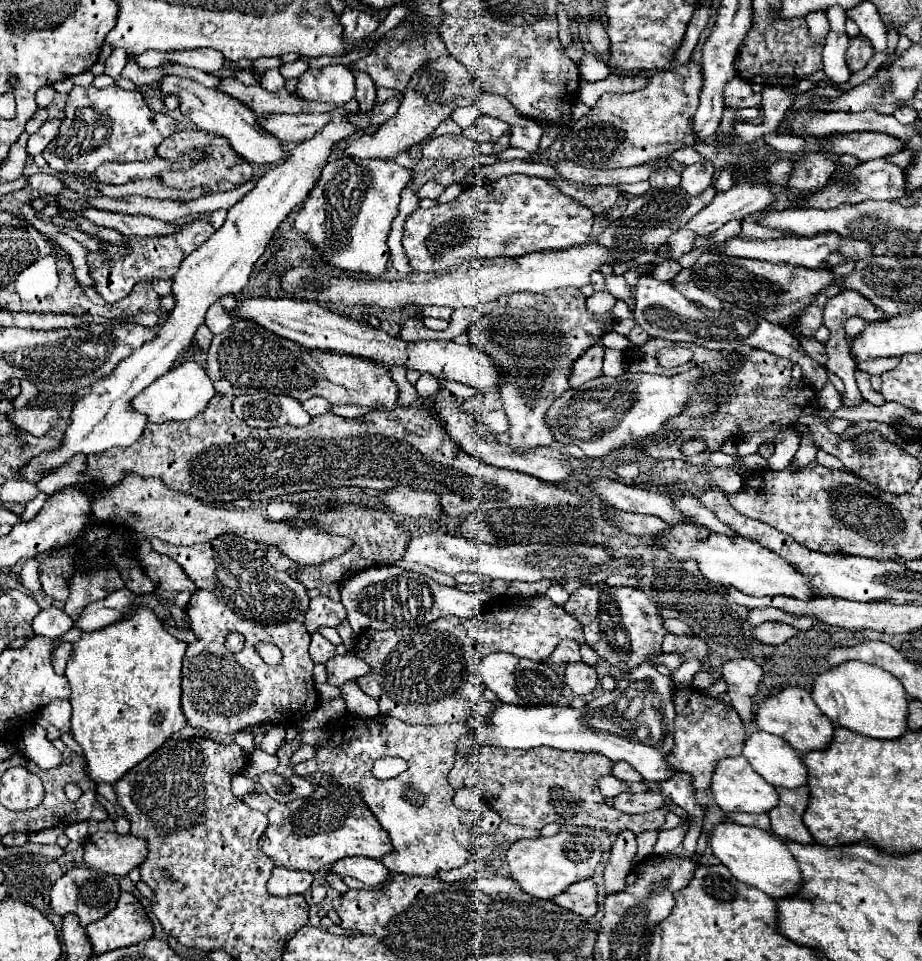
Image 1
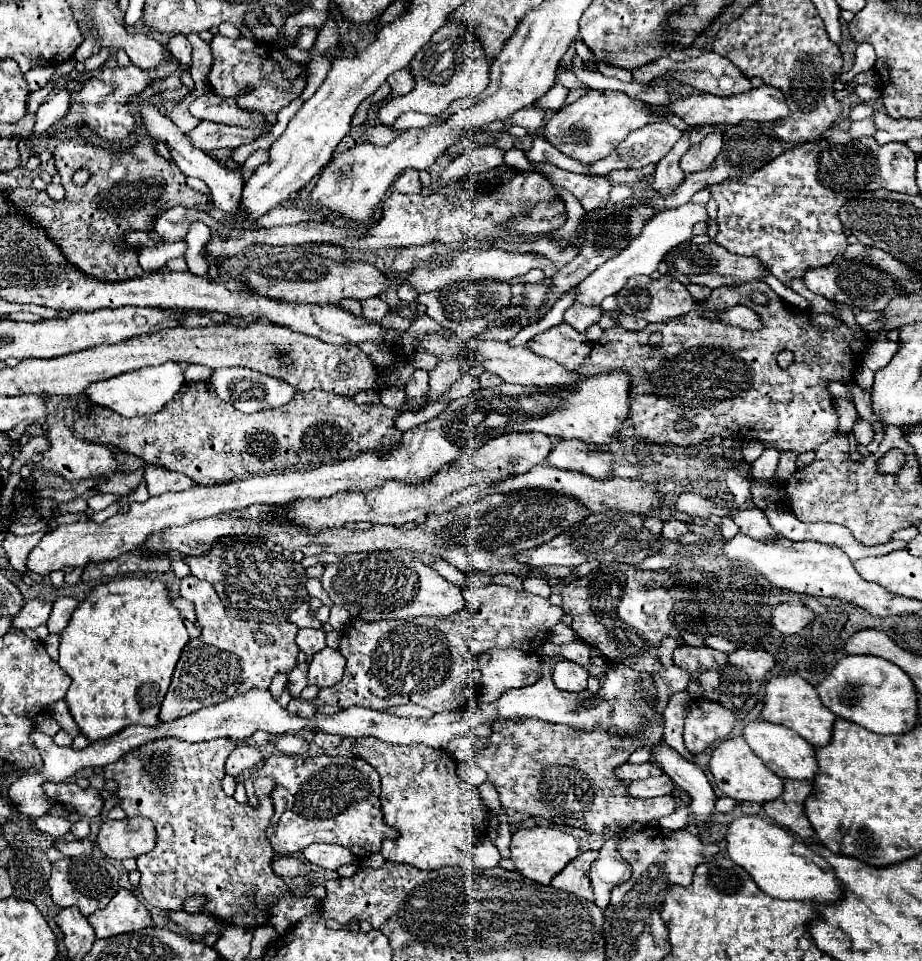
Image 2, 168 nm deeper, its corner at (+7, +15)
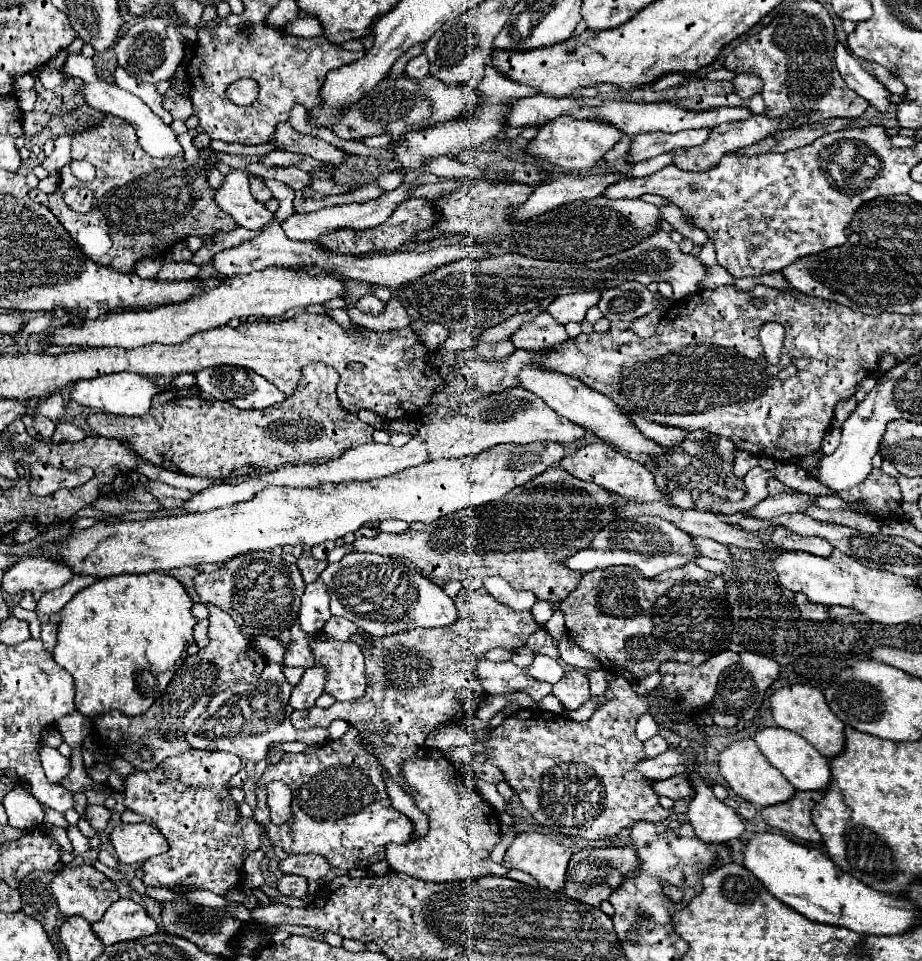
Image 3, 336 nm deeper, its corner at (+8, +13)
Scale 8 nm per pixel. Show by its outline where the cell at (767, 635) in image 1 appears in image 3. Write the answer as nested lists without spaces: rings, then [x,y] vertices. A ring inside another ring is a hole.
[[[799,597],[799,599],[801,599],[801,609],[803,609],[803,613],[805,613],[811,621],[823,621],[823,619],[829,617],[829,607],[815,605],[815,603],[811,603],[811,601],[805,599],[805,597]]]

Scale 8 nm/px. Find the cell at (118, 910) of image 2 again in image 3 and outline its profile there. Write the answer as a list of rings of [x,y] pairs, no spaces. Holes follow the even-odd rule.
[[[119,899],[107,909],[103,919],[93,925],[93,931],[105,945],[113,945],[159,933],[159,927],[141,905],[131,899]]]

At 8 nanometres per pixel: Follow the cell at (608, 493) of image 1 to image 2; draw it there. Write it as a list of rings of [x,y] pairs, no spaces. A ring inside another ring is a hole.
[[[682,493],[678,495],[678,499],[674,501],[674,511],[678,513],[686,513],[690,519],[696,519],[696,521],[708,521],[712,515],[718,515],[718,517],[724,517],[728,511],[716,507],[714,503],[710,503],[708,499],[696,495],[696,493]]]

